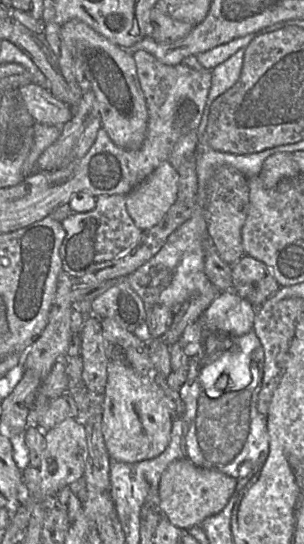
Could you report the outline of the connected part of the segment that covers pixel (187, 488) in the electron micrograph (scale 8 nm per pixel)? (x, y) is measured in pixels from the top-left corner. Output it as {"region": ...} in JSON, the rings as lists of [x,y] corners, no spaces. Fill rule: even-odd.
{"region":[[[187,459],[173,461],[161,476],[158,493],[160,507],[169,521],[179,528],[200,526],[203,520],[219,513],[236,492],[237,481],[220,471],[196,466]]]}

